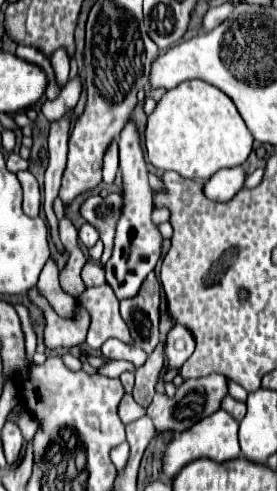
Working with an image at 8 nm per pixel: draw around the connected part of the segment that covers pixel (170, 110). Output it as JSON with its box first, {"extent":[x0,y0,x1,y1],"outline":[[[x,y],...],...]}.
{"extent":[144,80,254,180],"outline":[[[188,80],[168,90],[156,110],[148,116],[144,130],[146,160],[166,172],[174,170],[184,178],[208,180],[222,168],[240,166],[254,150],[254,136],[248,132],[232,100],[216,86],[204,80]]]}

